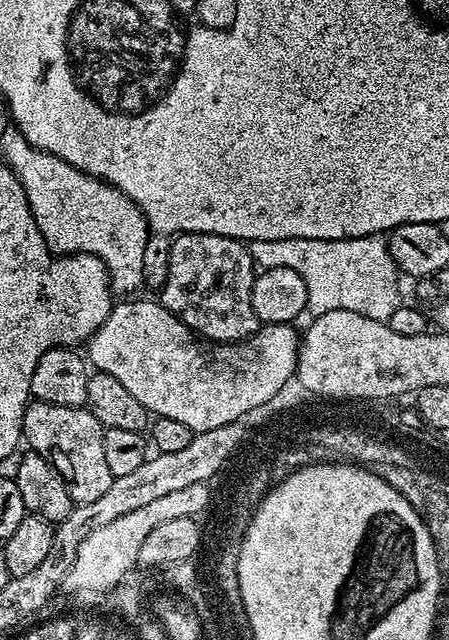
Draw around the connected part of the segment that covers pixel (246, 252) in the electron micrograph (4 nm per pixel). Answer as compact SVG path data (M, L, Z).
M184 232L169 244L160 303L207 341L232 344L254 335L260 321L252 310L256 265L249 247L241 240L207 232Z

